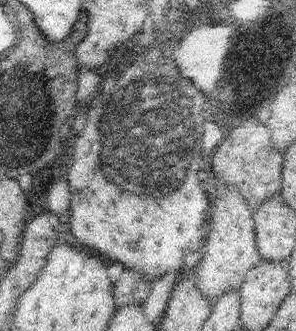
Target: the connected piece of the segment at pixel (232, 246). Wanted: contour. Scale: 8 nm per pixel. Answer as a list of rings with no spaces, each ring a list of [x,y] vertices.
[[[230,184],[219,188],[214,196],[215,210],[208,215],[209,231],[194,269],[197,288],[212,308],[220,296],[240,288],[247,271],[261,259],[256,243],[254,209],[247,204],[238,188]]]

